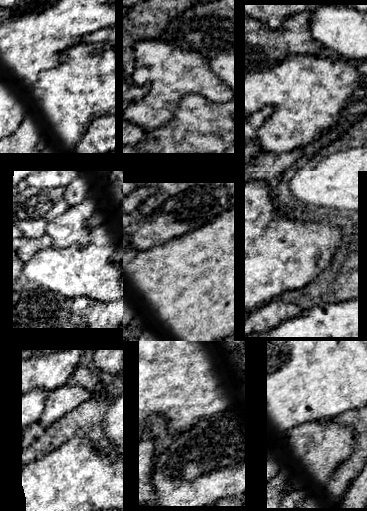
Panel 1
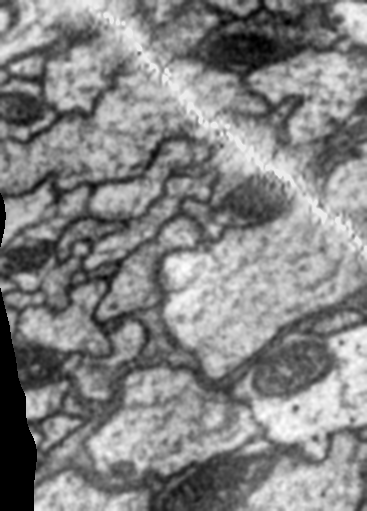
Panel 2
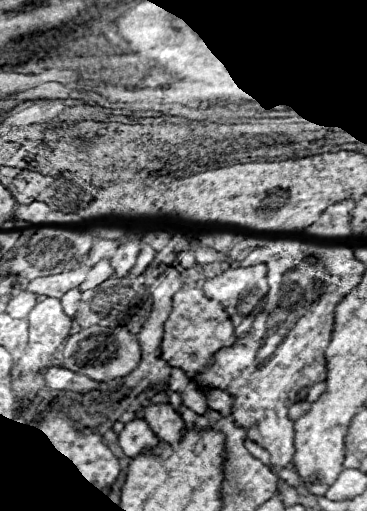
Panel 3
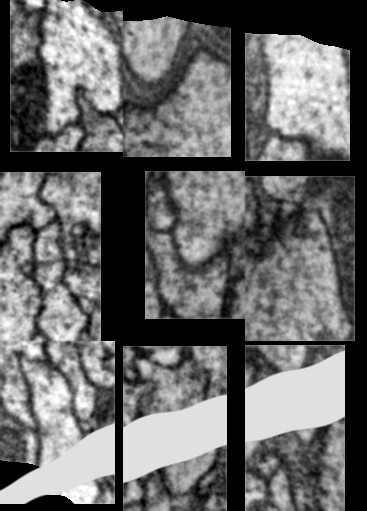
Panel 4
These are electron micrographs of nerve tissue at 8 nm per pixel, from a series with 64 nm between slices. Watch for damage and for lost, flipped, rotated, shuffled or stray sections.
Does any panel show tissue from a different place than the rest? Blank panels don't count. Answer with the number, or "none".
3

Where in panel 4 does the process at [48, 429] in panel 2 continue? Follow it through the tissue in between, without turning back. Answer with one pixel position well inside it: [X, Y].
[280, 491]

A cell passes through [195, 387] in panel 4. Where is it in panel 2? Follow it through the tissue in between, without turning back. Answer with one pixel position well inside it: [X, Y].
[74, 330]

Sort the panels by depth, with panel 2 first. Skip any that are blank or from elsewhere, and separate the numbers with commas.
2, 1, 4

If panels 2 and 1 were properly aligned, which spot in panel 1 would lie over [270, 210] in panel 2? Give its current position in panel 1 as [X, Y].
[198, 221]

